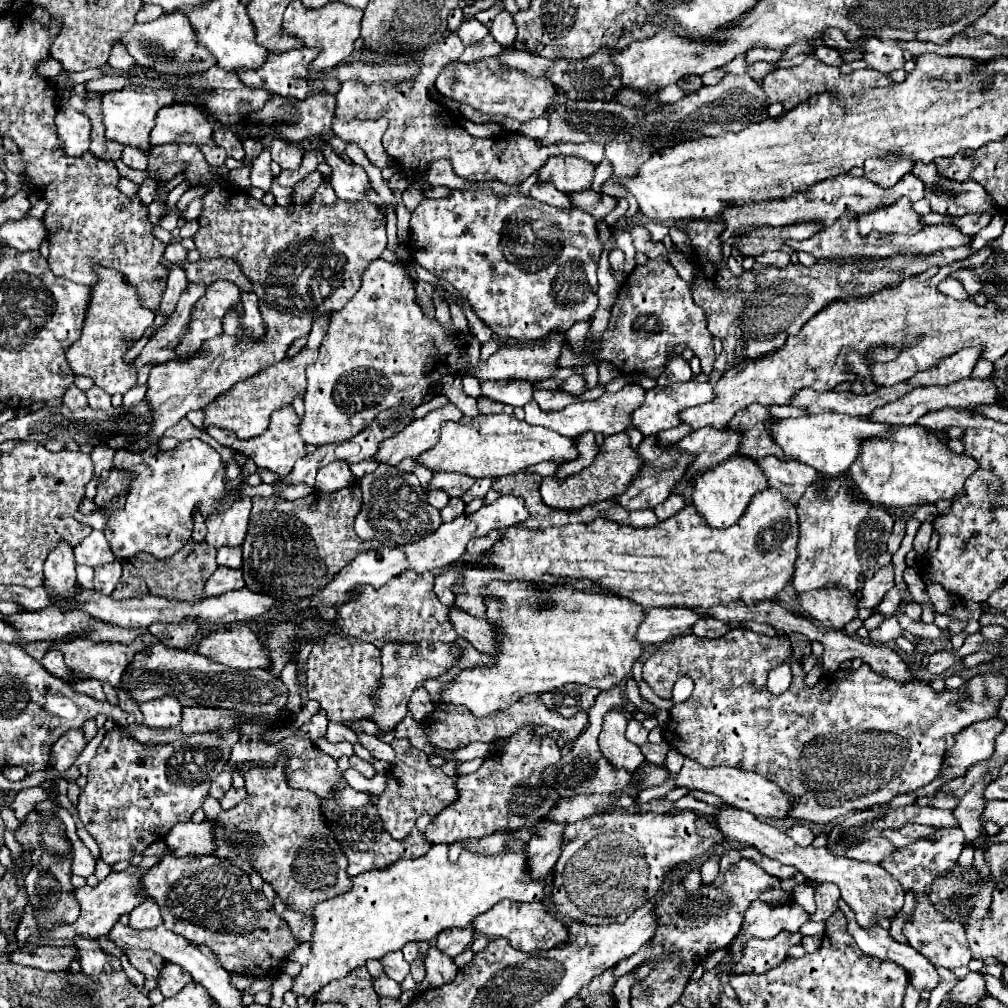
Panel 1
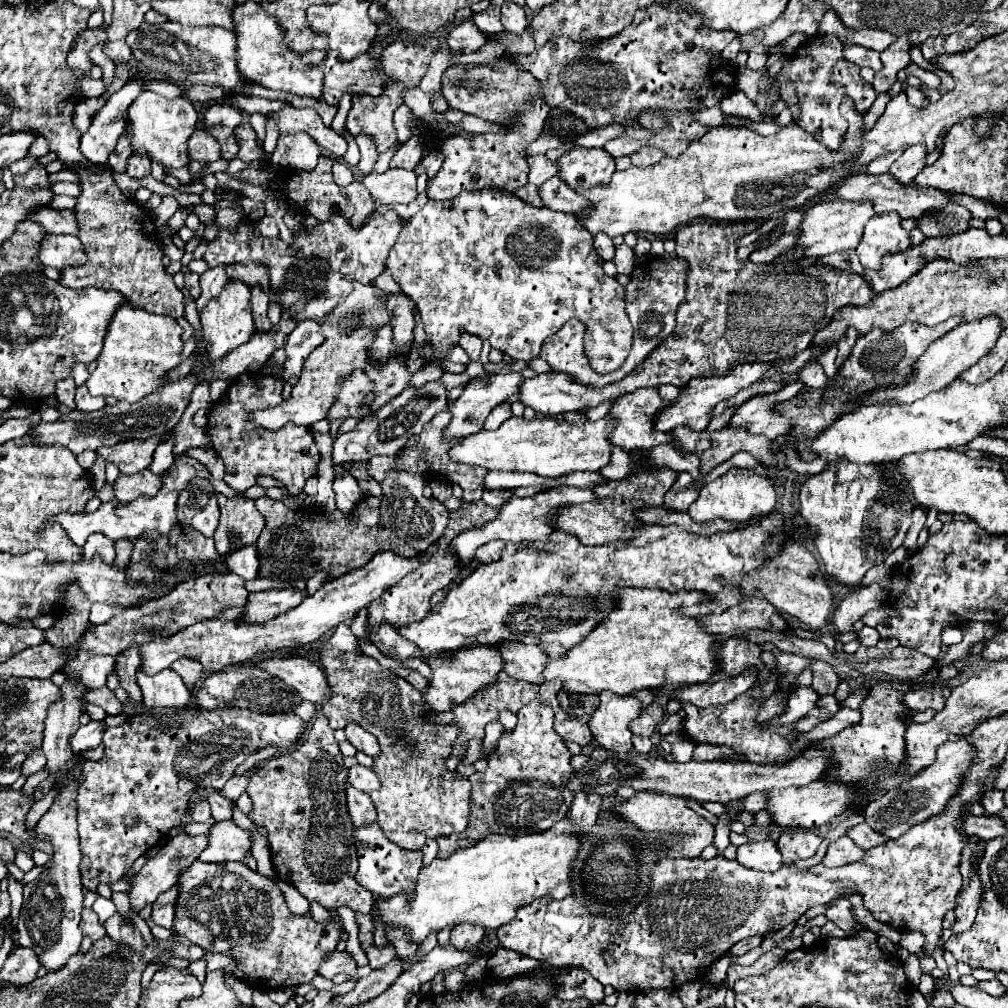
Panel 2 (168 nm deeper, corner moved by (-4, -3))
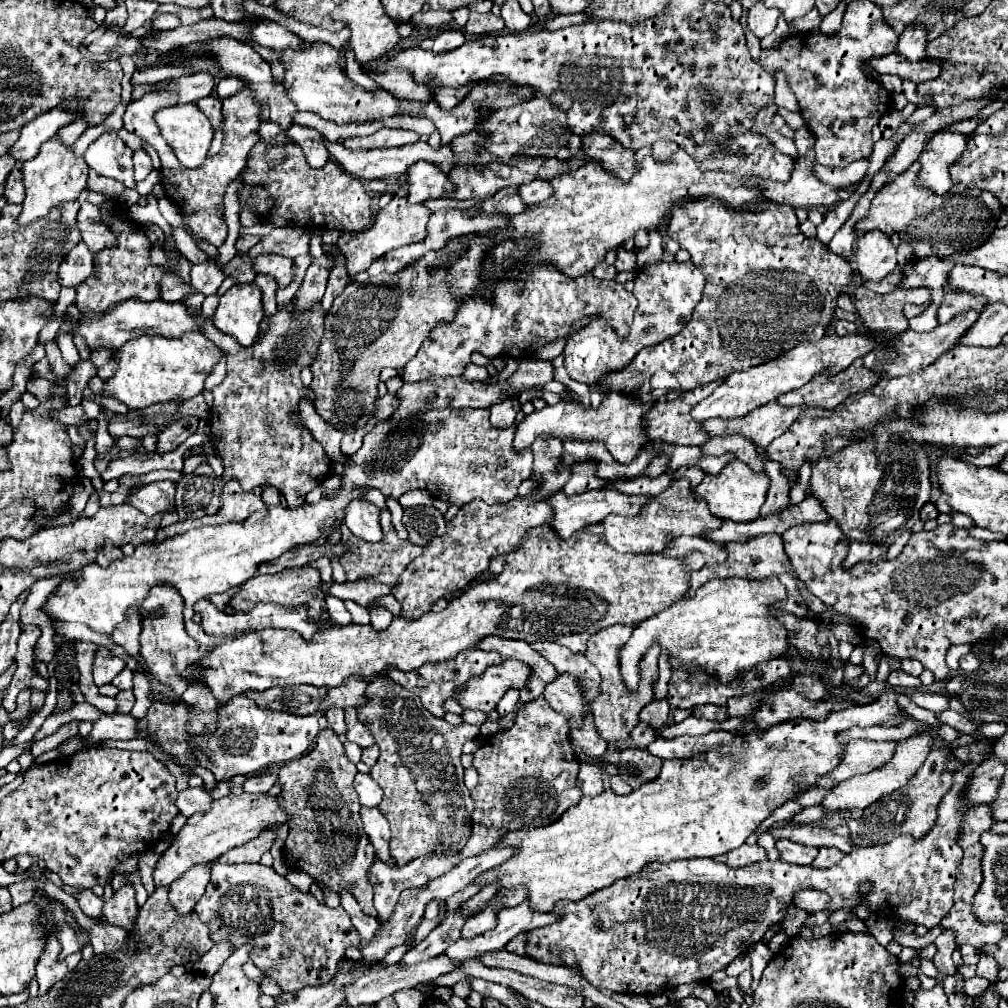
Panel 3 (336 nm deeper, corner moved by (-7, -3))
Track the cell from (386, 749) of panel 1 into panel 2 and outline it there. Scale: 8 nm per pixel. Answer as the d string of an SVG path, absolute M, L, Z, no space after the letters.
M350 723L350 725L344 729L344 733L346 733L348 741L350 741L358 751L362 751L362 753L366 753L366 755L370 755L370 757L376 757L376 755L378 755L378 749L380 749L380 747L378 747L376 737L374 737L372 733L364 731L360 725Z

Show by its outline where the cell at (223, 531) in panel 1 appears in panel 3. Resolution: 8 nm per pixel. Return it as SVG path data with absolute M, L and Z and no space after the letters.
M237 481L225 483L223 495L221 495L221 509L215 515L201 518L203 526L221 525L229 521L243 521L255 511L267 513L267 505L261 499L261 489L255 487L253 491L243 491Z

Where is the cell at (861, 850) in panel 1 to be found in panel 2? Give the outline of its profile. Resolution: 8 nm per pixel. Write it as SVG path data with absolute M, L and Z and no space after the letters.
M846 835L840 837L838 841L830 843L824 859L822 859L822 865L826 867L842 867L842 865L848 865L848 863L854 863L856 859L862 859L864 851L860 847L856 847Z

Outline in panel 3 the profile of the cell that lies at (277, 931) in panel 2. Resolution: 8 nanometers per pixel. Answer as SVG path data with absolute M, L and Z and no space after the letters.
M213 863L207 891L193 913L209 927L213 943L229 941L233 949L243 943L251 945L251 961L283 991L325 985L335 975L345 949L359 945L359 933L343 907L331 909L319 903L311 893L297 891L273 867L261 863Z

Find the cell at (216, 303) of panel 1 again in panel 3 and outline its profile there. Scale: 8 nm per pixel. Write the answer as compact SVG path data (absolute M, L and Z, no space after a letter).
M237 283L221 295L213 325L223 333L233 335L243 347L249 347L255 343L259 321L263 317L259 287L255 283Z

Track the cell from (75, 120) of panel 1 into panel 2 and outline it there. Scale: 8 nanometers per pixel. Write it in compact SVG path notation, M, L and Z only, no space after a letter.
M140 77L128 81L120 91L108 97L96 119L92 119L90 129L80 139L80 151L92 165L108 163L108 155L114 151L118 137L124 133L122 113L136 101L144 83L146 81Z

